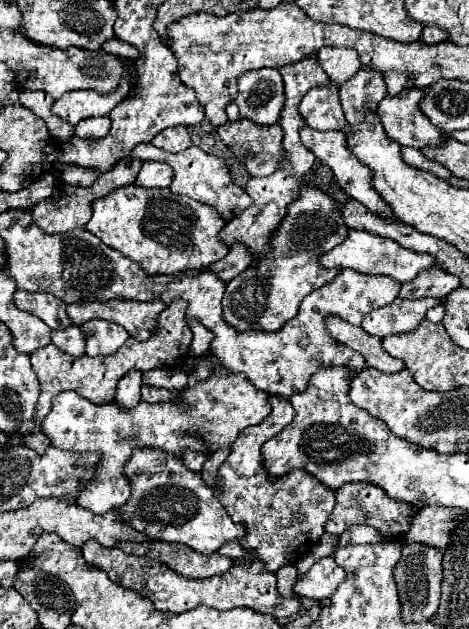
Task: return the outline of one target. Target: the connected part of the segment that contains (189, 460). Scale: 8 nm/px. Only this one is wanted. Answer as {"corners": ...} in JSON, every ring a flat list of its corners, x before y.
{"corners":[[187,449,185,457,181,457,181,459,183,459,183,463,185,463,193,473,199,473,199,471,201,471,201,467,203,467,203,463,207,461,207,457,205,457,203,453,193,451,193,449]]}

